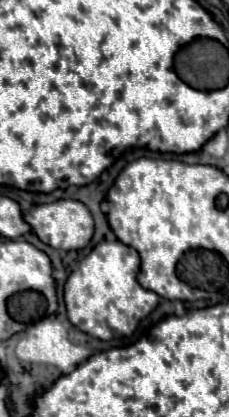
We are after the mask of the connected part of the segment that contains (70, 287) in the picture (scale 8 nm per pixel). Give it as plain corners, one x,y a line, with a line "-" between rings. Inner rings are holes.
102,240
92,252
70,272
64,284
64,304
68,320
82,332
96,336
100,340
110,340
116,336
130,336
138,322
148,316
156,304
158,296
138,284
136,274
140,268
140,256
132,246
120,240

